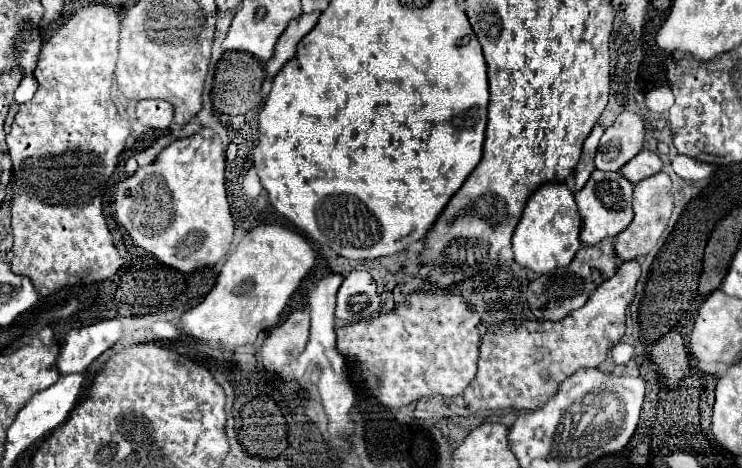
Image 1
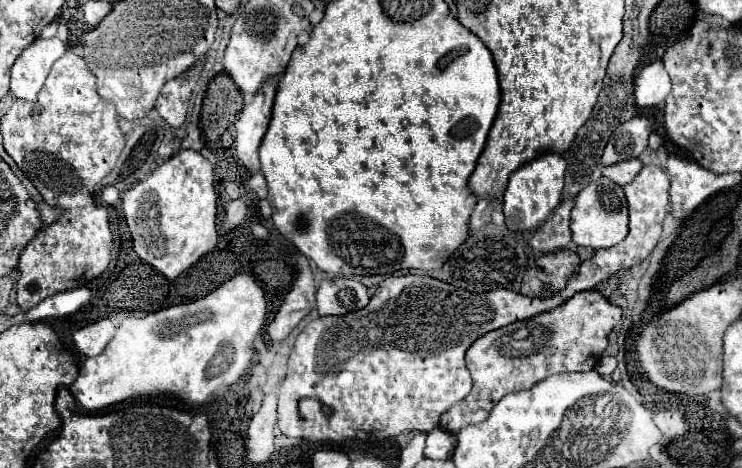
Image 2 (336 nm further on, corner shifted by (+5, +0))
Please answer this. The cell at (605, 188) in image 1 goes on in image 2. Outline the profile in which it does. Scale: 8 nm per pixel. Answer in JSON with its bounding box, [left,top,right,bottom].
[570,176,628,250]

